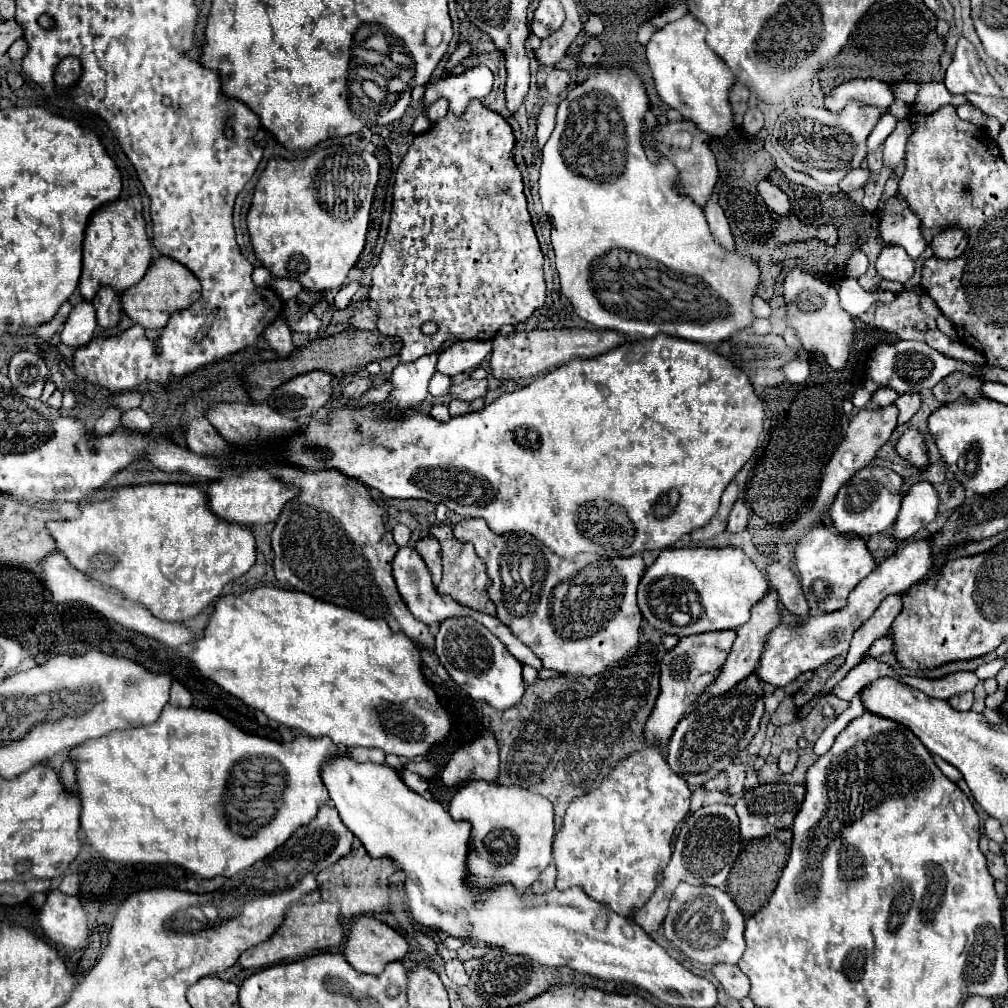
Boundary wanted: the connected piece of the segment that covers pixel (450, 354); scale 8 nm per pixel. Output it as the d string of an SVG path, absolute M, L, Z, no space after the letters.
M479 340L455 342L447 350L441 352L437 370L447 376L469 372L469 370L477 368L489 352L491 352L491 340L487 340L487 342L479 342Z

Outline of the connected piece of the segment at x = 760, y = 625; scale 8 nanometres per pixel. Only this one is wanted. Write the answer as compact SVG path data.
M771 586L771 592L767 592L767 596L763 596L763 600L759 604L755 604L755 608L751 610L751 618L747 620L747 624L737 628L737 640L735 640L735 644L733 644L733 648L729 652L729 658L727 658L719 678L701 696L701 702L705 702L711 696L719 696L719 694L731 690L735 684L745 680L755 670L755 664L759 664L759 652L763 652L763 640L767 638L767 632L771 632L773 628L777 628L783 622L783 614L779 612L779 608L781 608L779 606L779 594Z

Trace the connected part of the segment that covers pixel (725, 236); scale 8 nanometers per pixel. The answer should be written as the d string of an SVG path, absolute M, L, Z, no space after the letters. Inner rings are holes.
M713 192L711 200L705 204L705 216L707 216L707 224L711 228L711 234L715 236L715 240L721 244L721 248L725 252L735 252L735 242L729 230L729 222L717 202L717 194Z

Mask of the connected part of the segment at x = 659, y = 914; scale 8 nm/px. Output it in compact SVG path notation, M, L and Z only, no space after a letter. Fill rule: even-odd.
M713 804L713 806L701 806L693 814L689 814L679 830L675 850L671 856L671 862L667 864L663 872L663 884L655 890L651 900L635 912L633 920L645 930L645 932L655 932L659 924L663 922L667 908L669 908L669 898L673 890L677 888L679 880L685 880L695 886L725 886L727 874L739 856L741 850L741 840L739 840L739 818L733 806L727 804Z

